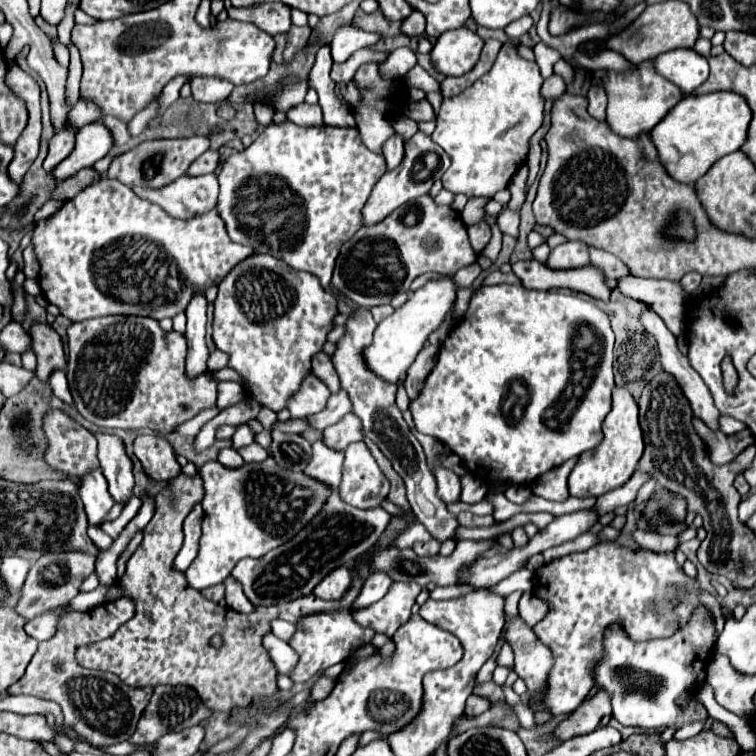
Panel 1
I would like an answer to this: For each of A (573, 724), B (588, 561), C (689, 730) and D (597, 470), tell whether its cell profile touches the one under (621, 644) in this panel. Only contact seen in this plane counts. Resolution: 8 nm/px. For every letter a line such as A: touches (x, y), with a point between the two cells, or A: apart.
A: touches (610, 699)
B: touches (635, 641)
C: touches (691, 722)
D: apart

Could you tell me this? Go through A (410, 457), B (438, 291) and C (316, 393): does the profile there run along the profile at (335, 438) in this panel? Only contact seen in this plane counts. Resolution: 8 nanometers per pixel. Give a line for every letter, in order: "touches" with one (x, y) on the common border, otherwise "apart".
A: touches (360, 423)
B: apart
C: apart

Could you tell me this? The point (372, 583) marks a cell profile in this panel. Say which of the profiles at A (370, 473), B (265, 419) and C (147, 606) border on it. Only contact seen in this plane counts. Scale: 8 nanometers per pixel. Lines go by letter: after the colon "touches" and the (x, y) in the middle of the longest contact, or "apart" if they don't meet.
A: apart
B: apart
C: touches (358, 591)

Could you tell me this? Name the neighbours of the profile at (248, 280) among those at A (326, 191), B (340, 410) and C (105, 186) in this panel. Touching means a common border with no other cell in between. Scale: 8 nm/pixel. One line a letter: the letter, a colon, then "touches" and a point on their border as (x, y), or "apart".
A: touches (293, 268)
B: apart
C: touches (235, 266)

